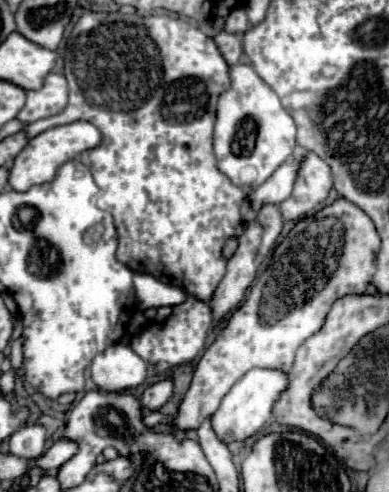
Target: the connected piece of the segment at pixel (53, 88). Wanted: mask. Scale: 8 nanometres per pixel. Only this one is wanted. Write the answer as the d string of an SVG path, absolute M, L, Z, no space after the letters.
M48 74L40 90L28 90L24 108L18 112L18 120L30 124L34 120L54 116L62 112L68 104L68 84L64 74Z

